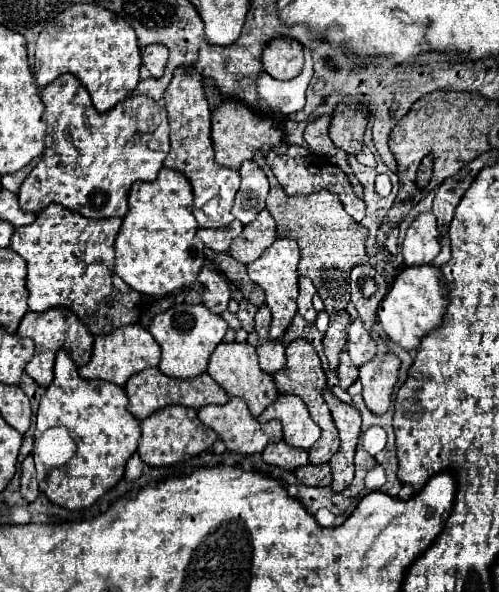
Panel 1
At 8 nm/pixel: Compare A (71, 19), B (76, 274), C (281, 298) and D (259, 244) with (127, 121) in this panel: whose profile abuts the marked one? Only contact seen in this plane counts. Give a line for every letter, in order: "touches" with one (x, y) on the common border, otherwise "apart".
A: touches (87, 91)
B: touches (78, 212)
C: apart
D: apart

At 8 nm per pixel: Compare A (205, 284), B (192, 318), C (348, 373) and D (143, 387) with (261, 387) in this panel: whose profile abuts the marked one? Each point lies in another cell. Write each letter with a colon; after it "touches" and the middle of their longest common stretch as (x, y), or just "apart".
A: apart
B: touches (209, 356)
C: apart
D: touches (218, 384)

